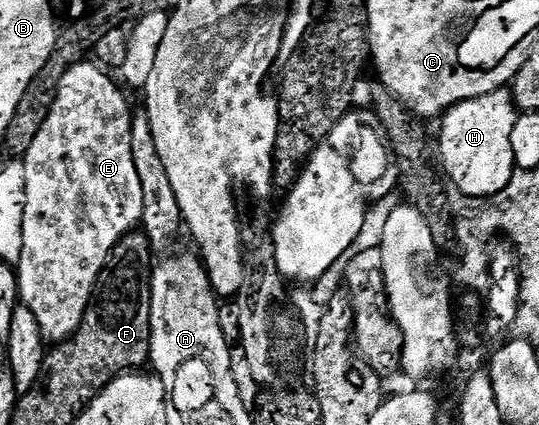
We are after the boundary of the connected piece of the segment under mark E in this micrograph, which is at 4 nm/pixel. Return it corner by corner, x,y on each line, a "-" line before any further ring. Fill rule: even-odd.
81,62
75,64
70,70
66,70
66,74
62,78
62,82
58,86
58,98
53,102
52,108
48,110
48,117
45,124
41,126
34,144
30,147
28,153
22,157
22,166
26,170
26,206
22,214
22,254
20,255
20,262
18,265
18,300
23,307
30,310
30,314
34,314
34,318
38,318
38,330
44,335
45,341
48,342
63,342
69,340
78,330
78,326
82,322
82,318
88,309
88,303
92,301
92,293
96,291
96,283
100,277
100,271
106,266
108,256
114,250
114,246
118,246
118,242
126,235
127,232
133,231
142,221
142,181
138,178
138,169
134,167
134,154
130,152
130,130
132,129
132,117
134,115
133,109
128,109
128,100
120,93
121,85
111,80
109,73
103,67
97,66
95,63

